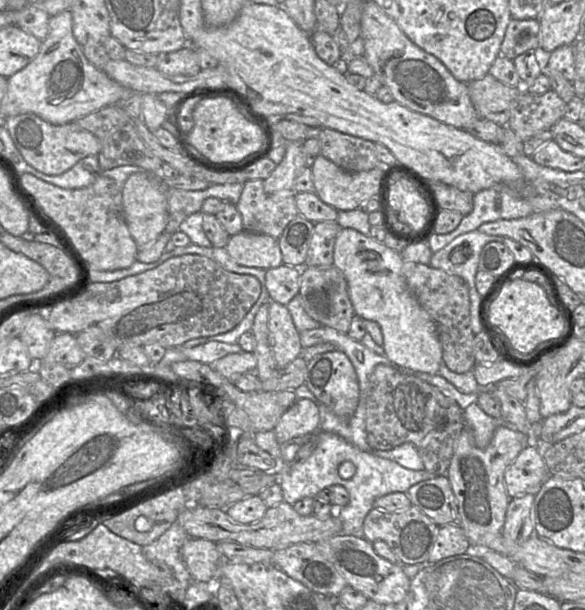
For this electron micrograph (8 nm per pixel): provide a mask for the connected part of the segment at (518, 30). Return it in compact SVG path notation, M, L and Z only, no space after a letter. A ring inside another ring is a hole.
M511 19L500 47L500 56L514 60L517 56L539 47L538 19Z

